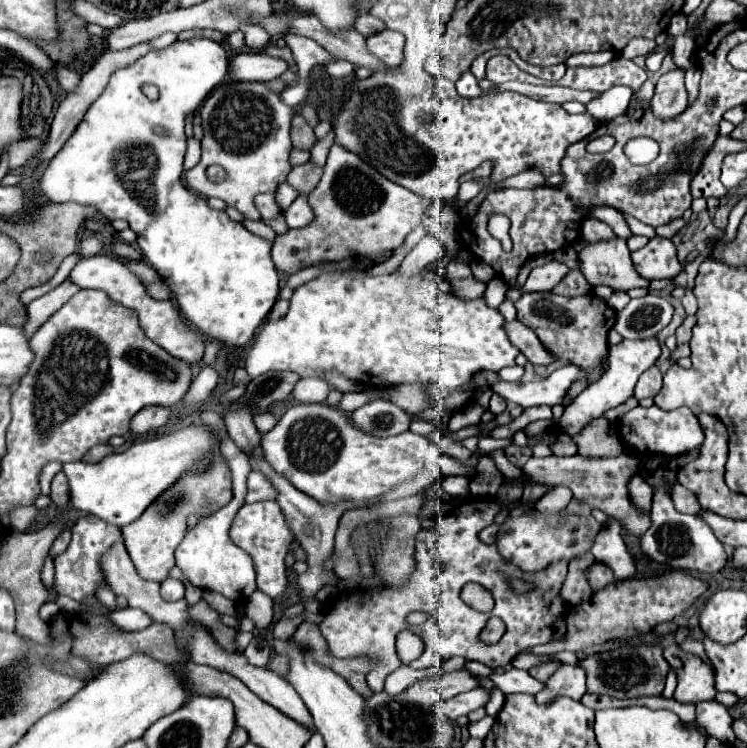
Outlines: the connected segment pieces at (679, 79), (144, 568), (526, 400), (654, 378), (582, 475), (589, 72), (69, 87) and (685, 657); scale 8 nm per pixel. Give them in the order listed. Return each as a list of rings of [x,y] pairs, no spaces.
[[[675,68],[663,73],[655,85],[655,95],[651,99],[653,111],[661,119],[669,119],[681,113],[681,107],[687,107],[687,89],[685,89],[685,72]]]
[[[217,455],[205,473],[187,473],[173,489],[167,489],[137,521],[125,525],[121,529],[127,553],[131,561],[135,563],[139,575],[147,581],[165,581],[171,567],[175,565],[175,549],[185,537],[187,529],[187,517],[197,515],[205,517],[209,513],[215,513],[217,509],[225,507],[233,497],[231,491],[231,477],[229,467],[225,465],[225,459]]]
[[[567,365],[553,371],[547,379],[537,379],[531,383],[495,383],[491,389],[499,391],[505,399],[521,405],[523,409],[537,405],[567,407],[567,391],[579,379],[587,379],[587,375],[575,365]]]
[[[651,367],[647,369],[639,381],[637,381],[637,387],[635,387],[635,397],[637,399],[643,399],[643,397],[655,397],[659,391],[661,391],[661,385],[663,385],[663,375],[657,367]]]
[[[623,451],[617,457],[585,457],[585,455],[571,455],[571,457],[531,457],[521,469],[535,481],[547,483],[547,485],[565,485],[573,491],[573,501],[579,503],[583,507],[583,503],[591,509],[601,509],[607,515],[619,519],[625,529],[635,535],[641,537],[649,527],[651,527],[651,517],[649,513],[637,511],[635,505],[629,499],[629,491],[627,491],[627,483],[629,479],[637,473],[637,467],[641,463],[641,455],[639,453],[631,453],[631,451]]]
[[[617,57],[603,67],[573,67],[560,79],[560,85],[571,89],[587,91],[607,91],[615,85],[627,85],[635,91],[645,83],[645,69],[637,67],[633,61]]]
[[[57,65],[57,69],[55,69],[55,77],[57,77],[61,89],[63,89],[67,95],[73,93],[73,91],[77,89],[79,81],[81,81],[81,75],[79,75],[77,71],[73,71],[73,69],[65,69],[63,65]]]
[[[675,643],[665,649],[665,659],[677,675],[677,689],[675,689],[673,699],[677,699],[679,703],[697,705],[701,701],[711,701],[715,697],[715,677],[713,677],[713,669],[711,669],[709,663],[703,663],[703,659],[693,655],[693,653],[681,651],[681,647],[675,645]]]

